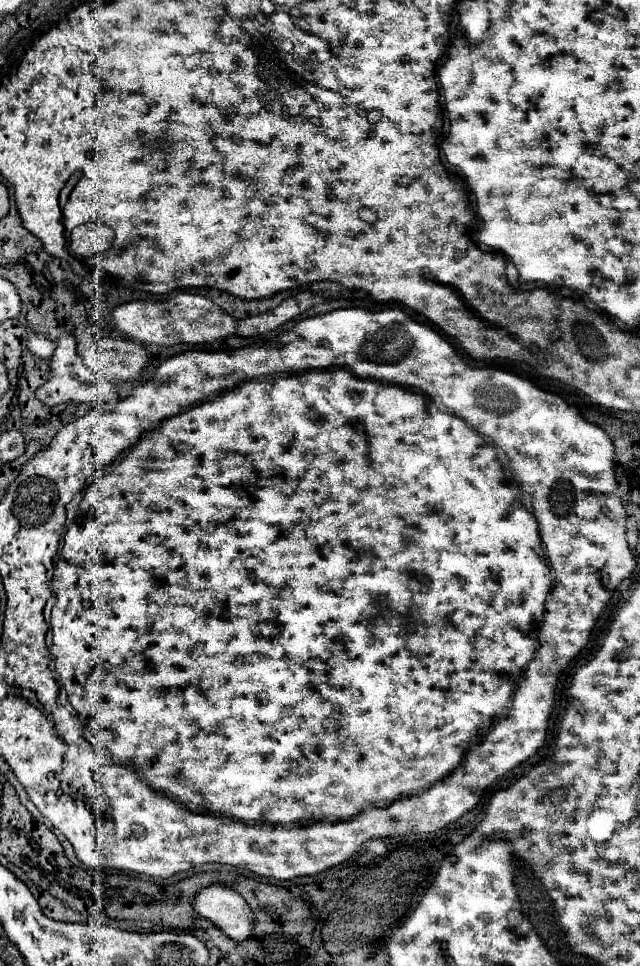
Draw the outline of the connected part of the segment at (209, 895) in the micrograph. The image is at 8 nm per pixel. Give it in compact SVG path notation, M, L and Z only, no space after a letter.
M213 884L195 896L195 910L219 926L231 940L243 942L253 932L253 912L235 890Z

